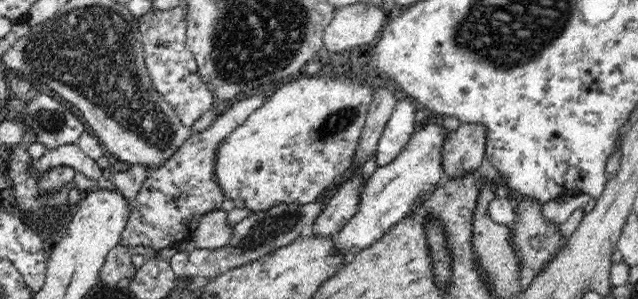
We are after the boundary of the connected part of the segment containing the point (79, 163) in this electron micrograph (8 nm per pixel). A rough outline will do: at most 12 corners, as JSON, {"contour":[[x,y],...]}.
{"contour":[[61,145],[30,163],[30,173],[67,166],[117,190],[97,160],[75,145]]}

